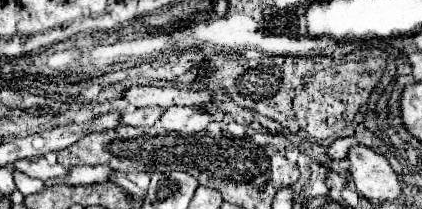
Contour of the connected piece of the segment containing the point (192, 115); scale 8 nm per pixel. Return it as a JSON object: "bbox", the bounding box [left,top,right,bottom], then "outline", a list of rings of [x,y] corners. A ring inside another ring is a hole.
{"bbox":[160,106,214,134],"outline":[[[172,106],[160,118],[160,124],[166,130],[174,130],[180,134],[202,132],[212,122],[214,122],[214,118],[206,110],[206,106]]]}

